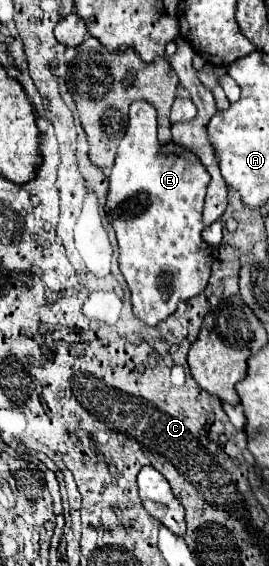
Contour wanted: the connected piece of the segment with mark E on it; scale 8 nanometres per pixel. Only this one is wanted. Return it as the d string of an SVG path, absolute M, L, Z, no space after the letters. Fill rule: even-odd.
M140 99L134 101L128 115L128 129L118 145L116 163L110 173L110 193L106 211L112 217L112 225L116 229L118 247L120 247L120 269L128 281L132 291L132 307L134 315L142 319L146 325L158 325L168 315L172 315L180 301L192 299L200 295L210 277L210 257L204 249L204 241L200 237L202 225L202 209L206 187L210 183L210 173L204 163L196 155L194 149L188 149L178 143L160 143L158 141L158 123L156 109L152 103Z

